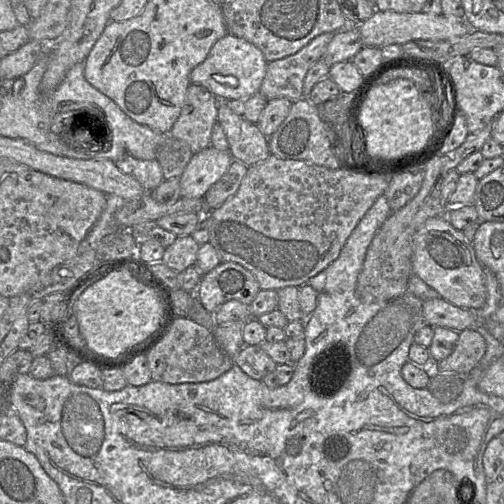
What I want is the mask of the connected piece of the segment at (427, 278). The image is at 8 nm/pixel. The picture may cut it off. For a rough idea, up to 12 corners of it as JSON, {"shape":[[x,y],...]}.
{"shape":[[447,217],[412,239],[412,273],[449,303],[479,310],[484,267]]}

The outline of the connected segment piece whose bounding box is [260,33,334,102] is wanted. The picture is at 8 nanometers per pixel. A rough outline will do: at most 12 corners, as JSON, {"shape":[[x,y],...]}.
{"shape":[[334,33],[269,62],[260,93],[268,100],[304,97],[304,79]]}

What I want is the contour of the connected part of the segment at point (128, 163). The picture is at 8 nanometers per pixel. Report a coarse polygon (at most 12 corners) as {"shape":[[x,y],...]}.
{"shape":[[124,155],[115,162],[147,192],[163,180],[160,163]]}

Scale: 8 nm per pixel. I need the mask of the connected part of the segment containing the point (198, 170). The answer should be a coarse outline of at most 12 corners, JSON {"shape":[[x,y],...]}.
{"shape":[[194,153],[179,177],[181,198],[203,198],[233,157]]}

